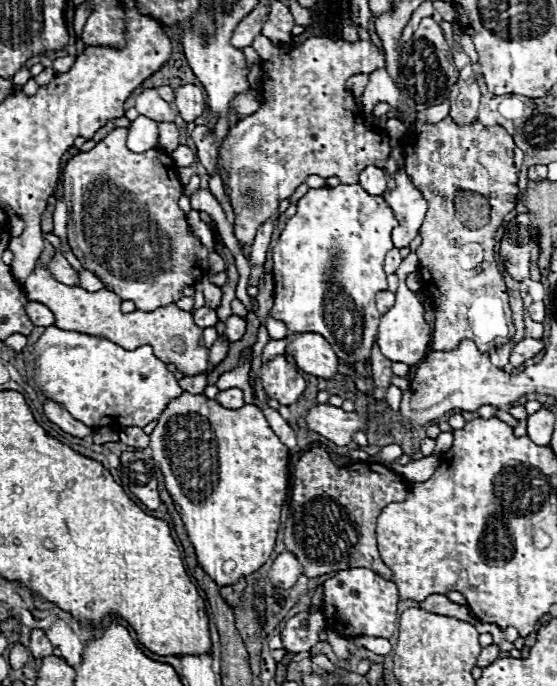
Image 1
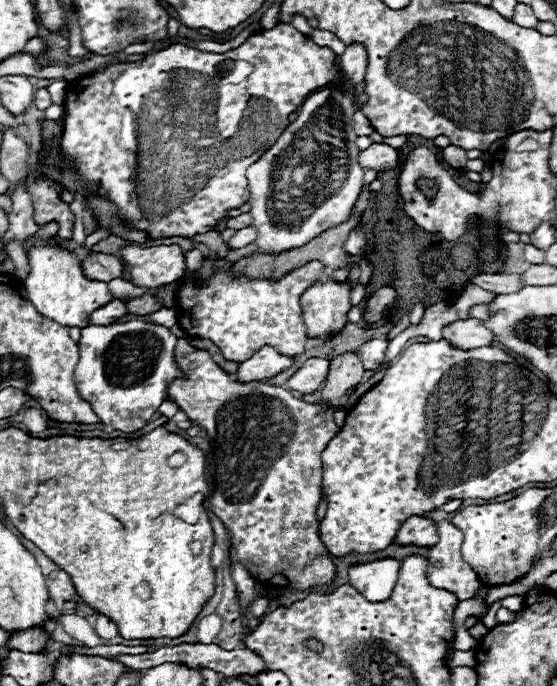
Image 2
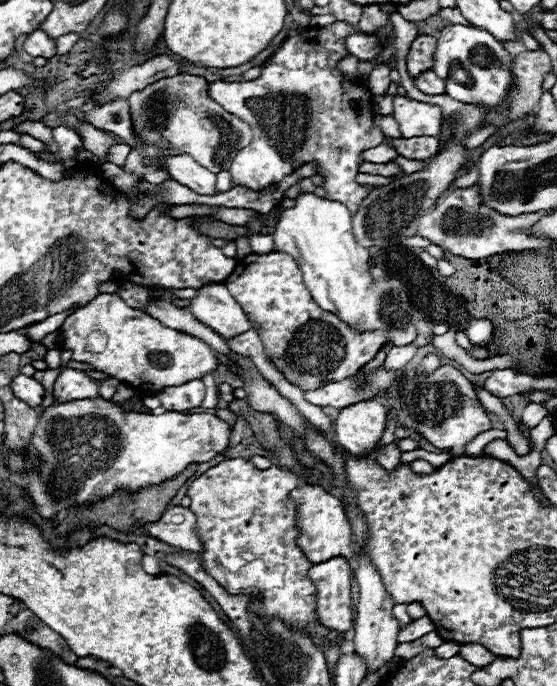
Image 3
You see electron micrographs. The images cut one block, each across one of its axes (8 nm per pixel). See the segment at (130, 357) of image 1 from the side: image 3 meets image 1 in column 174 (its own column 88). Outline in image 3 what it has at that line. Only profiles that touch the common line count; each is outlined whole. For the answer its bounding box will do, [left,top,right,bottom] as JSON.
[54,368,98,402]

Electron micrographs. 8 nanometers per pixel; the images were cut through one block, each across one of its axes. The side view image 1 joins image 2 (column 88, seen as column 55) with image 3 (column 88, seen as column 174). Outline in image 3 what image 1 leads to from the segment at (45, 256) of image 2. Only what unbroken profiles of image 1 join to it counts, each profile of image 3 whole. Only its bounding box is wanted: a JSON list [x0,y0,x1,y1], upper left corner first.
[60,294,220,392]

